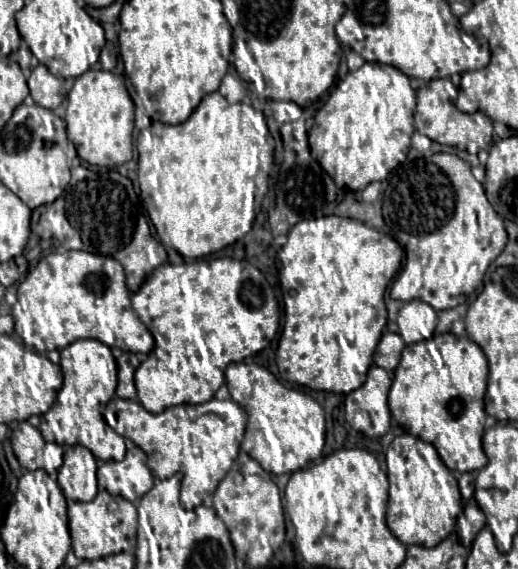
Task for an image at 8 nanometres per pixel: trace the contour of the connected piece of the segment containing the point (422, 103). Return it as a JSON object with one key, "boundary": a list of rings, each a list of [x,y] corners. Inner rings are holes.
{"boundary":[[[432,79],[428,85],[424,85],[418,93],[418,107],[414,113],[416,129],[422,131],[432,141],[440,145],[457,147],[468,150],[470,154],[478,154],[482,149],[488,148],[492,142],[493,123],[492,120],[482,112],[467,114],[456,109],[456,87],[450,79]]]}

